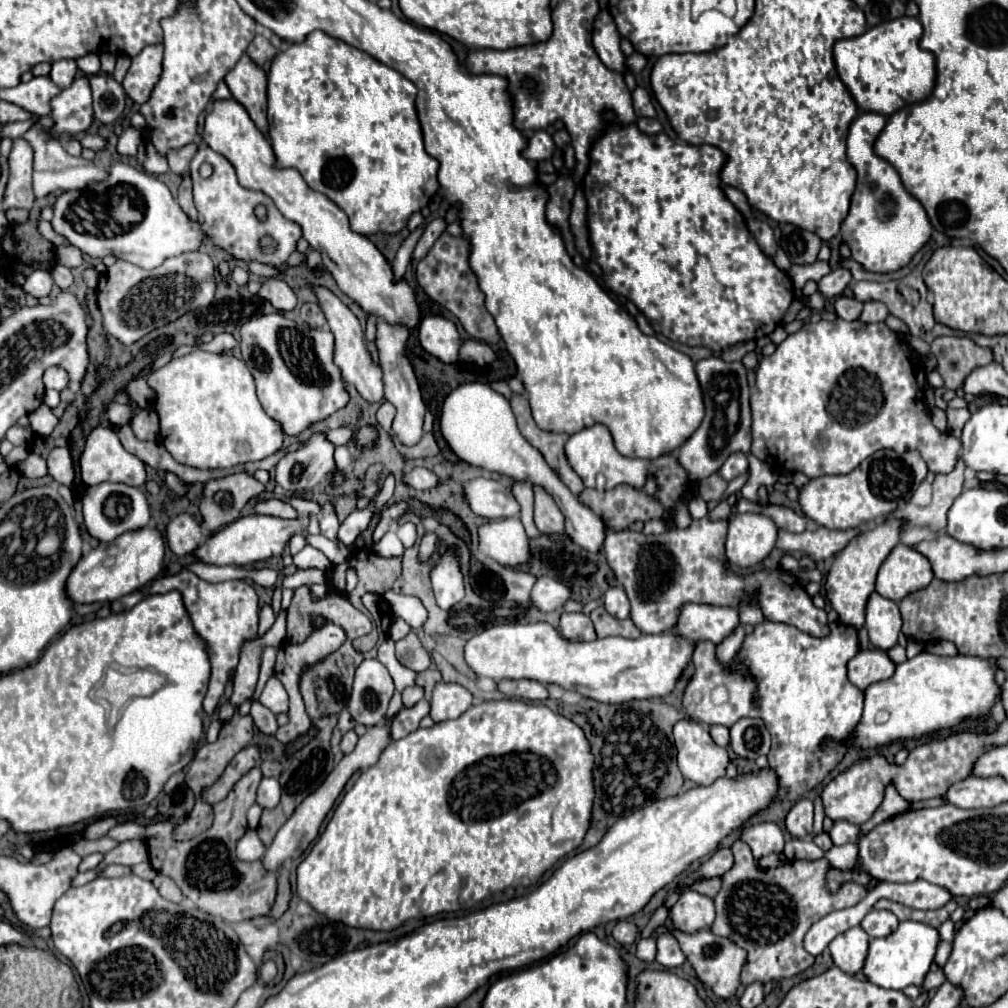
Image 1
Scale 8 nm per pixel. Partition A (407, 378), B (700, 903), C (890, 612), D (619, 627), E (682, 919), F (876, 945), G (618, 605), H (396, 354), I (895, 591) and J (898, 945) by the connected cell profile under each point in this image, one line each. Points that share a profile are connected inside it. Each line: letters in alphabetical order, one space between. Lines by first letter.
A H
B E
C
D
F J
G
I

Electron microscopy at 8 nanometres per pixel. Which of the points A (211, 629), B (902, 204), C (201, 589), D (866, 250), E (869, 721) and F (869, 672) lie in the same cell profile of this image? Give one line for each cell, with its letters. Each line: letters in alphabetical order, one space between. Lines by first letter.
A C
B D
E
F

